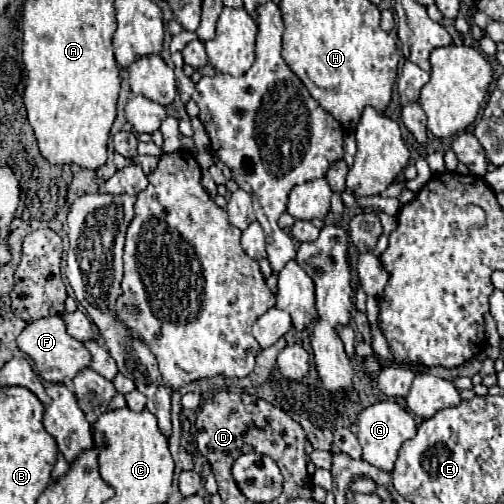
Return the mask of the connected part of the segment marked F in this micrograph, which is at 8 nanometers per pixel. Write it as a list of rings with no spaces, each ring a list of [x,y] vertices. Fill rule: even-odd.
[[[49,316],[29,322],[17,338],[17,348],[33,360],[39,376],[47,382],[71,382],[75,374],[87,368],[91,362],[91,356],[87,354],[85,346],[67,334],[61,316]]]

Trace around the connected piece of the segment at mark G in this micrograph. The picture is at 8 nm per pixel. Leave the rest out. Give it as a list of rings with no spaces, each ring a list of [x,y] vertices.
[[[377,402],[369,408],[365,408],[359,414],[357,426],[359,426],[357,438],[363,446],[363,460],[385,472],[391,472],[395,468],[395,460],[399,456],[403,442],[411,440],[417,432],[413,416],[407,410],[403,410],[397,402]]]

